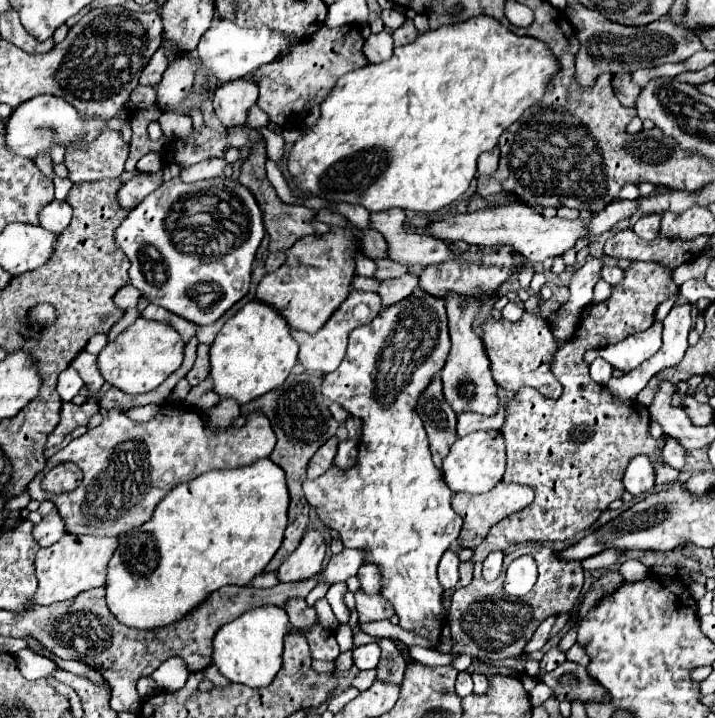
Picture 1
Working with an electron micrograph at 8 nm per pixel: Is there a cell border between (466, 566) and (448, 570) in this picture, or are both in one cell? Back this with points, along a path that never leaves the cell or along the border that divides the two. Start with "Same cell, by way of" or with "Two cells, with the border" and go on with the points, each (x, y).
Two cells, with the border (455, 588), (458, 584), (458, 581), (460, 581), (459, 566), (461, 562)

